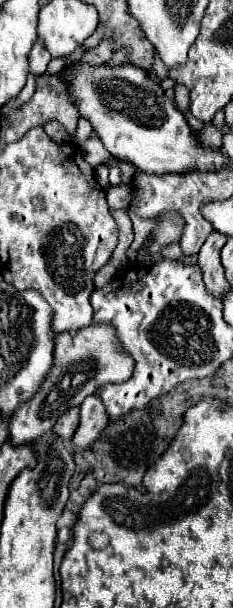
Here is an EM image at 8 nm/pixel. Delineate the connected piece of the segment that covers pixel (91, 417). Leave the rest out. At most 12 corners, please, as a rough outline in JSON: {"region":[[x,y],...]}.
{"region":[[102,398],[80,404],[80,426],[72,448],[90,446],[106,424]]}

